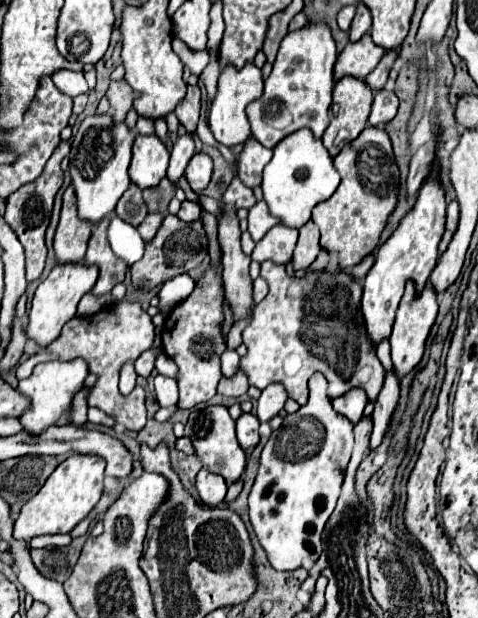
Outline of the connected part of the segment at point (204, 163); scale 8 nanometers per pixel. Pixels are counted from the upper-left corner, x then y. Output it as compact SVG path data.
M203 152L195 154L191 158L187 170L185 170L185 176L187 176L187 182L189 182L191 190L197 192L197 194L203 192L207 188L209 180L211 180L211 172L213 172L213 160Z

